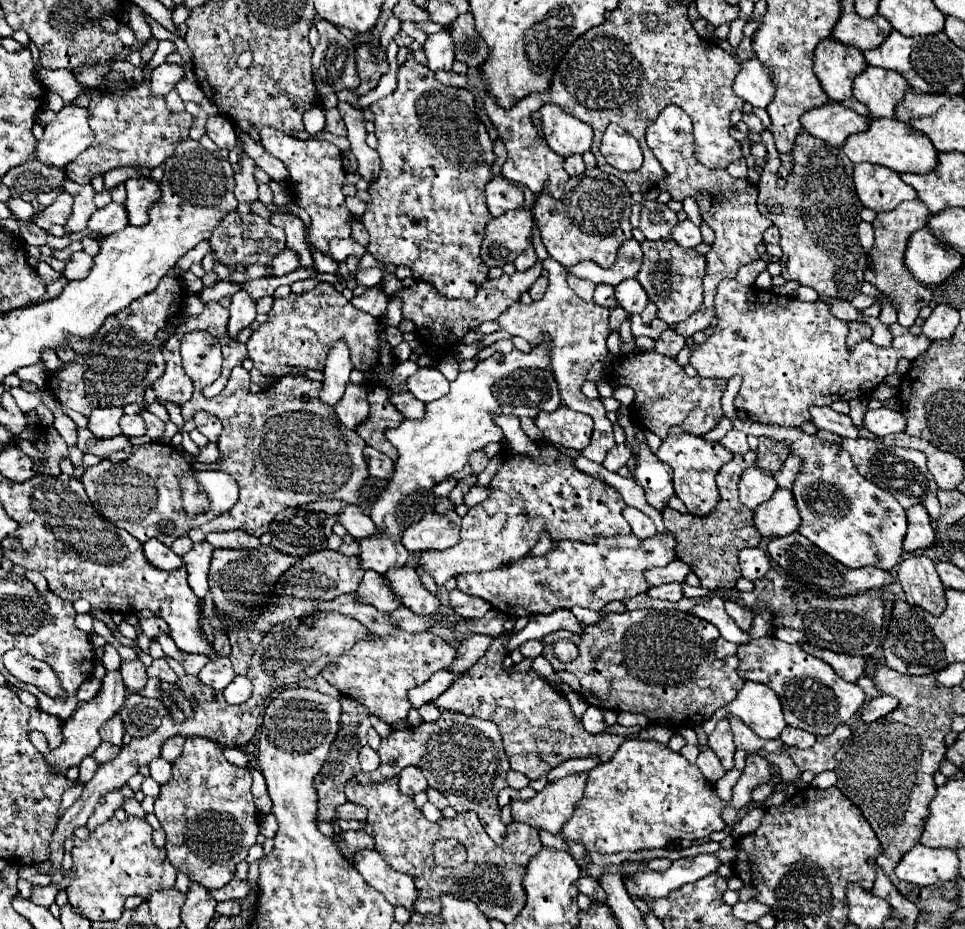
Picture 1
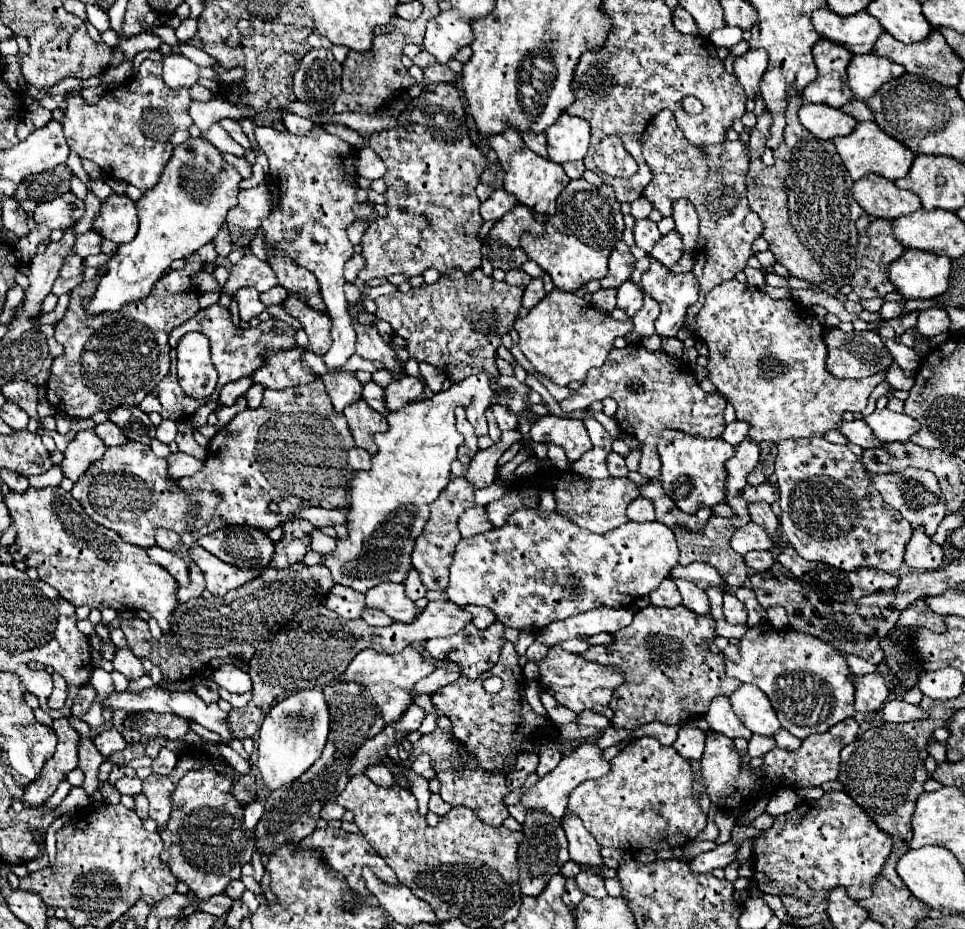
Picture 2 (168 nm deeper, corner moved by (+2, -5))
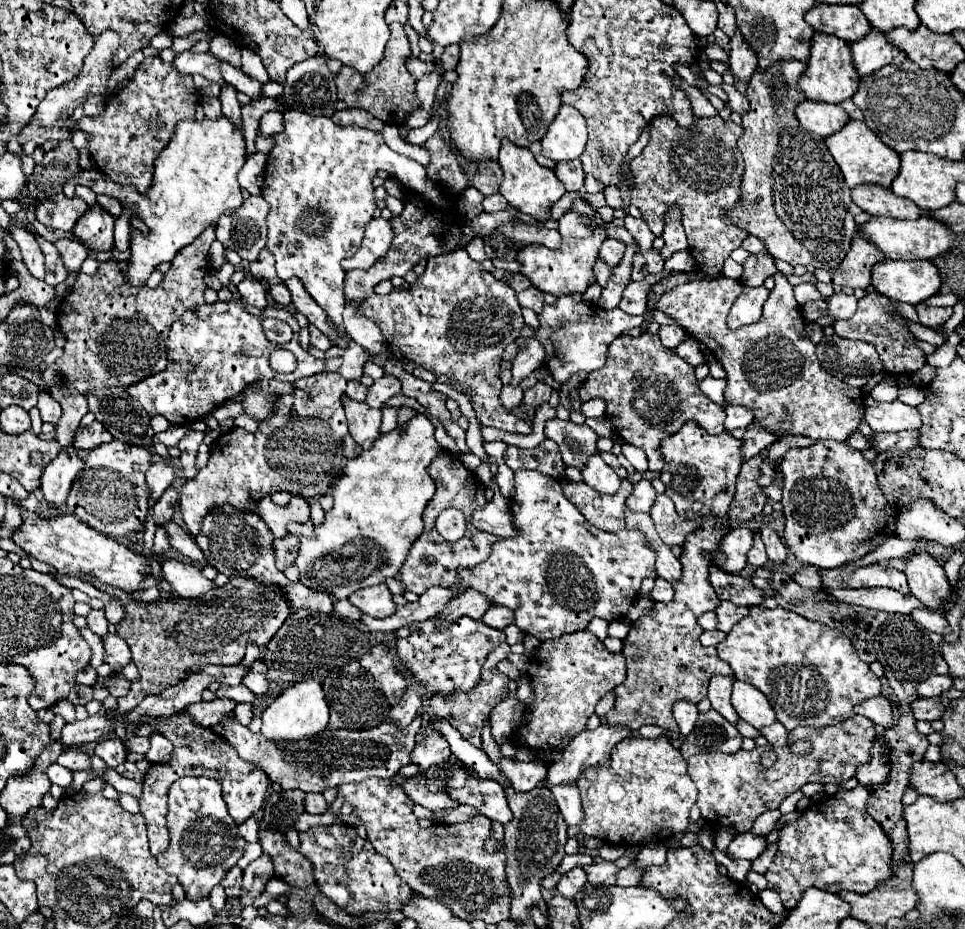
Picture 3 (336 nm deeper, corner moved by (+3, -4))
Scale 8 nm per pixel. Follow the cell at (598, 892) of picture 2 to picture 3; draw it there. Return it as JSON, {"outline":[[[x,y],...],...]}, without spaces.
{"outline":[[[601,862],[601,864],[591,864],[585,868],[587,874],[587,882],[595,884],[595,886],[607,886],[607,884],[615,884],[615,874],[617,874],[617,866],[615,862]]]}

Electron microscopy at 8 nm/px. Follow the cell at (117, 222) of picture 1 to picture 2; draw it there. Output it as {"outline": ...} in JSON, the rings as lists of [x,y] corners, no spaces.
{"outline":[[[90,229],[88,233],[76,237],[72,251],[74,251],[78,257],[84,257],[84,259],[86,259],[88,255],[100,255],[100,243],[102,243],[102,237],[98,237],[98,233]]]}

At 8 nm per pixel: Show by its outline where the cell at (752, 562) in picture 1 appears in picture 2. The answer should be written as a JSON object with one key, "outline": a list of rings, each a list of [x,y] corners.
{"outline":[[[754,551],[754,553],[748,553],[744,555],[744,561],[746,565],[752,569],[752,571],[766,571],[774,565],[774,557],[770,551]]]}

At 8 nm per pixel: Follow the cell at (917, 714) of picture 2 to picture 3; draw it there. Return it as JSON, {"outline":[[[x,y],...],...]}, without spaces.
{"outline":[[[919,698],[919,700],[913,700],[909,704],[915,720],[927,720],[927,722],[933,722],[933,720],[939,720],[943,716],[943,704],[937,700],[937,698]]]}

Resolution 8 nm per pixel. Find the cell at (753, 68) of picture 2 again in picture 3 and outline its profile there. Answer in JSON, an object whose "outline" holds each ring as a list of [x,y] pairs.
{"outline":[[[737,30],[735,36],[731,38],[731,54],[729,54],[729,66],[731,72],[735,74],[735,78],[739,78],[741,82],[749,82],[749,78],[753,76],[753,72],[757,70],[757,54],[753,52],[753,48],[743,40],[741,32]]]}

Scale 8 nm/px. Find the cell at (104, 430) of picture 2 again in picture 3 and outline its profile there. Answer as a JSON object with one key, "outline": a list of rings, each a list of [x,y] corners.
{"outline":[[[95,420],[91,426],[85,426],[79,436],[73,438],[73,444],[77,444],[77,448],[81,448],[81,450],[91,450],[91,448],[97,448],[99,444],[105,444],[111,440],[113,440],[113,436],[105,430],[105,426]]]}

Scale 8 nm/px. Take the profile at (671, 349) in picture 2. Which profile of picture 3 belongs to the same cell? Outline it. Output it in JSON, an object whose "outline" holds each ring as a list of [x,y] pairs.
{"outline":[[[687,338],[685,342],[681,342],[681,344],[675,348],[675,354],[681,356],[681,358],[683,358],[687,364],[691,364],[691,366],[699,366],[699,364],[705,362],[705,360],[703,360],[703,354],[701,354],[701,350],[699,350],[699,342],[693,340],[693,338]]]}

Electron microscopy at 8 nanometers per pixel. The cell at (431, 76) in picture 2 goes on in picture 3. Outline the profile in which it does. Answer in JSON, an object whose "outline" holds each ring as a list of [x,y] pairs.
{"outline":[[[409,58],[407,60],[407,70],[415,76],[415,78],[423,78],[427,74],[431,74],[435,68],[433,62],[421,62],[419,58]]]}

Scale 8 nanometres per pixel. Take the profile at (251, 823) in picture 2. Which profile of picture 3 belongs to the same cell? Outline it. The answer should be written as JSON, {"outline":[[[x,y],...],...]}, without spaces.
{"outline":[[[251,816],[249,820],[245,820],[245,822],[239,826],[239,832],[241,832],[241,836],[243,836],[247,842],[257,842],[257,840],[259,840],[259,824],[257,824],[257,818]]]}

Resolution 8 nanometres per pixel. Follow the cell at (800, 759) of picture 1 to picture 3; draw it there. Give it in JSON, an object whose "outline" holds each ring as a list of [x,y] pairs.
{"outline":[[[851,716],[849,720],[837,726],[825,728],[795,728],[789,734],[789,742],[807,738],[813,742],[811,754],[793,754],[789,746],[771,748],[777,754],[777,760],[771,768],[761,764],[761,750],[755,748],[751,752],[739,750],[735,754],[723,752],[703,752],[695,754],[687,760],[687,774],[697,784],[699,798],[697,804],[701,808],[701,816],[713,824],[727,828],[733,834],[747,832],[757,816],[767,810],[777,810],[779,804],[801,786],[809,782],[819,784],[841,784],[855,776],[857,764],[869,760],[869,748],[875,738],[875,726],[865,716]]]}

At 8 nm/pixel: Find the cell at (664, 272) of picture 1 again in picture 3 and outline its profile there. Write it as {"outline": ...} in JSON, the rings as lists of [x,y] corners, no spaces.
{"outline":[[[661,326],[659,338],[665,348],[677,348],[677,344],[681,344],[681,340],[687,338],[687,332],[679,326]]]}

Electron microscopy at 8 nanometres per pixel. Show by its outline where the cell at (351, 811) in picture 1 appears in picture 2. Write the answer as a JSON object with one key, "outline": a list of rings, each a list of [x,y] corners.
{"outline":[[[332,801],[330,805],[326,805],[326,809],[322,809],[322,819],[330,821],[330,819],[342,819],[344,815],[344,807],[340,807],[336,801]]]}

